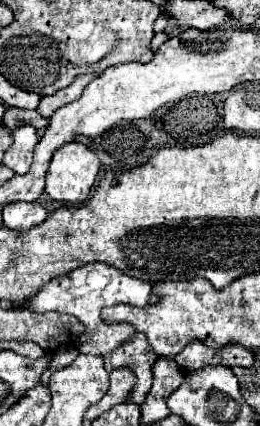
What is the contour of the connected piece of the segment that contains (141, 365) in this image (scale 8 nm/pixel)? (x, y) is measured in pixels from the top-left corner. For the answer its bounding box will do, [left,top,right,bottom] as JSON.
[104,334,158,402]

